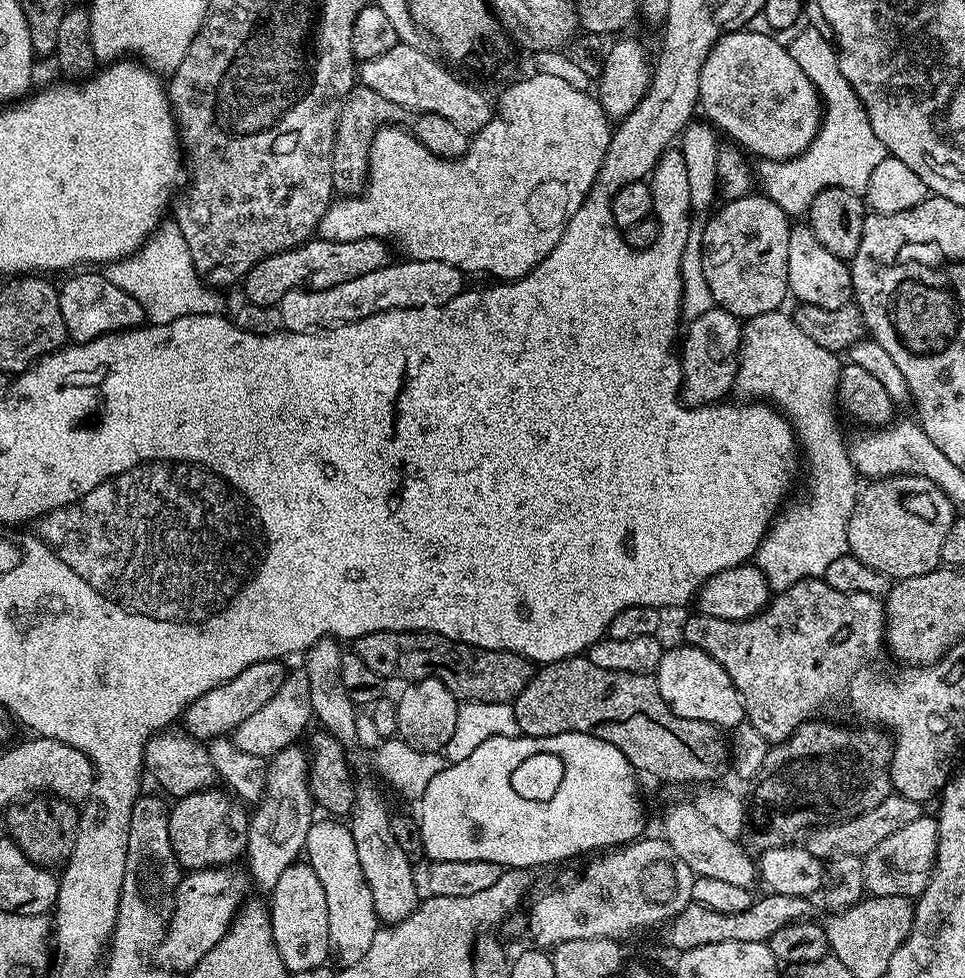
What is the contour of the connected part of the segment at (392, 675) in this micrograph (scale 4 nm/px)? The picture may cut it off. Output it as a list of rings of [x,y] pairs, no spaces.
[[[375,632],[354,641],[354,651],[385,681],[437,679],[458,701],[512,704],[532,680],[534,665],[525,656],[463,644],[437,632]]]

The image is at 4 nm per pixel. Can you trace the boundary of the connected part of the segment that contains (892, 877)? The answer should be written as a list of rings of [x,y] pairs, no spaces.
[[[921,814],[910,826],[902,826],[890,838],[882,838],[870,854],[863,857],[864,891],[868,896],[906,896],[918,898],[926,890],[928,879],[936,866],[938,830],[936,821],[928,814]]]

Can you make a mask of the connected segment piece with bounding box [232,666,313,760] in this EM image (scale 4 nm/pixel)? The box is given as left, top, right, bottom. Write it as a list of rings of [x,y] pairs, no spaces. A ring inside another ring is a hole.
[[[296,666],[296,669],[293,667],[289,671],[278,693],[274,694],[274,697],[270,698],[270,701],[266,702],[265,706],[262,706],[257,713],[250,714],[244,722],[236,727],[232,733],[232,739],[243,753],[253,754],[254,757],[268,760],[284,748],[291,747],[312,719],[310,680],[304,668]]]

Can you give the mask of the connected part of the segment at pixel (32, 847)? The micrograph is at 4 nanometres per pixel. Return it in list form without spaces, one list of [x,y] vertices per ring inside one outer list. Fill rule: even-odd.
[[[33,794],[15,804],[7,805],[4,820],[8,823],[7,835],[38,866],[49,870],[59,869],[68,863],[70,854],[74,850],[74,842],[78,842],[78,826],[80,825],[80,808],[73,801],[63,800],[60,796],[51,794]]]

